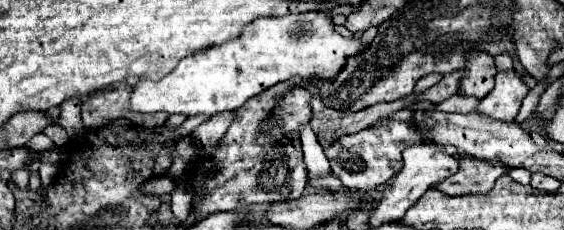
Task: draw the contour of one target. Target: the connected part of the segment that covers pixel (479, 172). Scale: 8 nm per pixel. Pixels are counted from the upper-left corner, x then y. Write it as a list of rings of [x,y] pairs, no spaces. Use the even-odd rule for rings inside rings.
[[[461,159],[459,171],[447,177],[443,183],[435,185],[447,195],[473,195],[473,193],[487,193],[493,189],[495,181],[507,173],[507,165],[489,163],[481,159]]]

